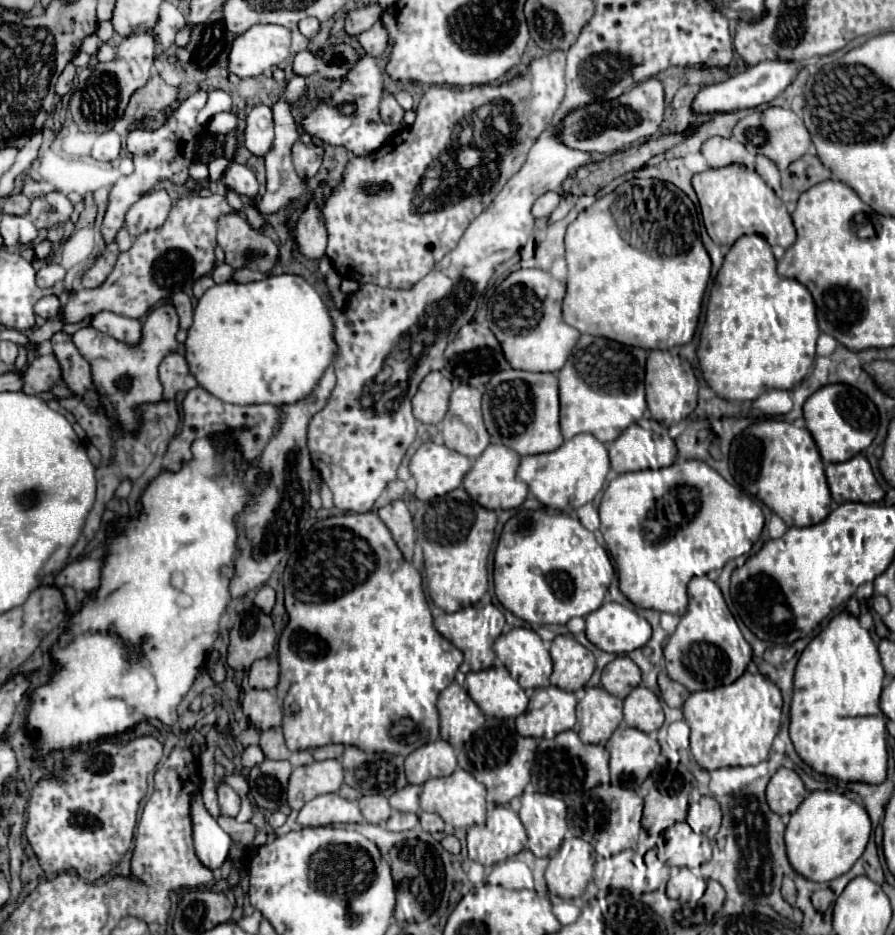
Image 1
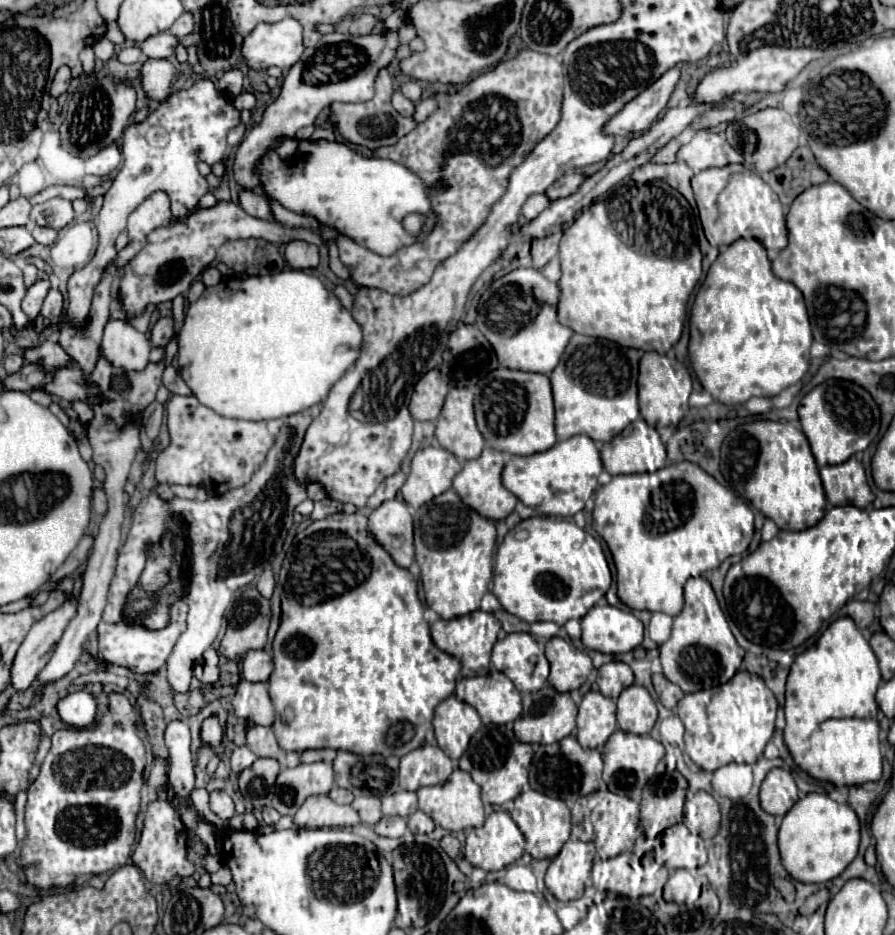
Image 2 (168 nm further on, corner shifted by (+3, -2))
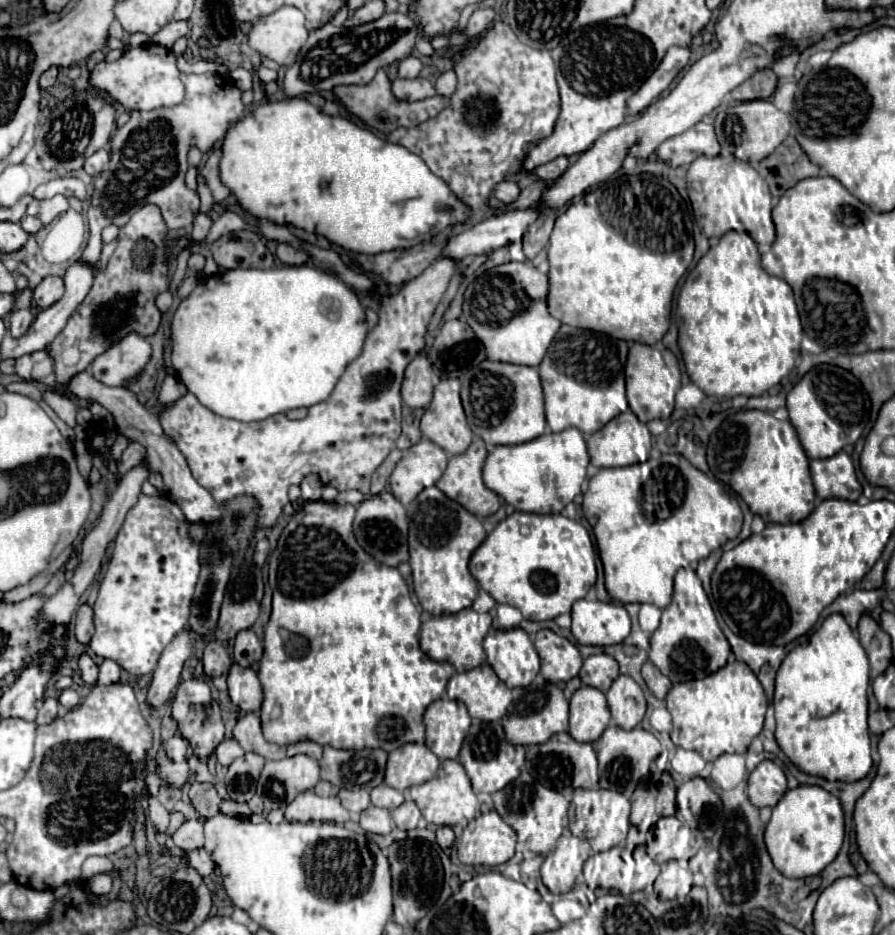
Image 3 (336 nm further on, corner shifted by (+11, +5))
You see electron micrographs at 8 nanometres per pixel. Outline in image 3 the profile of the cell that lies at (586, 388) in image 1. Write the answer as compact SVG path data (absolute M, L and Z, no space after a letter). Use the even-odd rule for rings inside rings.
M561 325L545 359L539 365L539 375L541 375L541 383L543 383L543 395L545 395L545 415L547 415L549 429L563 431L567 427L575 427L583 433L597 433L599 429L603 429L603 425L607 425L607 421L611 421L619 413L625 413L629 409L627 397L625 397L625 361L627 361L627 343L625 341L613 339L603 333Z

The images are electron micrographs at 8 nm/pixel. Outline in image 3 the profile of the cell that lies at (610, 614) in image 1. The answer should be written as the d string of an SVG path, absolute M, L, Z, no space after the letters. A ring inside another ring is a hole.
M595 589L573 605L571 631L581 645L617 645L631 631L631 619L623 605L601 603Z

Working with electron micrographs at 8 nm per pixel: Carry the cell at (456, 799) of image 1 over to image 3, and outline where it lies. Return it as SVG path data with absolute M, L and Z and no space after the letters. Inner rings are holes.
M443 761L439 767L437 777L433 777L431 781L425 781L421 785L413 785L409 789L409 795L413 797L413 801L419 805L423 817L429 823L435 825L457 825L457 823L467 823L471 821L477 811L479 811L479 801L471 789L471 781L463 769L463 765L459 761Z

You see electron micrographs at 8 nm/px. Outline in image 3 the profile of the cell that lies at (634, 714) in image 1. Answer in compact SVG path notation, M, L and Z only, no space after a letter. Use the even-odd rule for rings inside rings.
M619 675L607 691L611 719L621 729L637 727L645 717L645 697L641 687L627 675Z

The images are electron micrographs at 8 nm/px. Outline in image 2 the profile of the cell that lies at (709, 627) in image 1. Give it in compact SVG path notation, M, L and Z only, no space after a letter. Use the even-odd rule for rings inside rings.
M697 576L685 584L685 606L673 620L673 632L667 642L659 646L661 666L667 680L683 688L683 692L697 692L715 688L733 678L743 660L743 650L735 642L727 618L723 616L711 584Z

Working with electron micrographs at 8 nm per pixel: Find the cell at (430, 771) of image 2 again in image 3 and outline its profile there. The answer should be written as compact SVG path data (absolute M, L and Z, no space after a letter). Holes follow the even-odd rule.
M407 743L389 753L385 783L393 789L405 791L411 785L419 785L435 777L441 761L423 743Z

